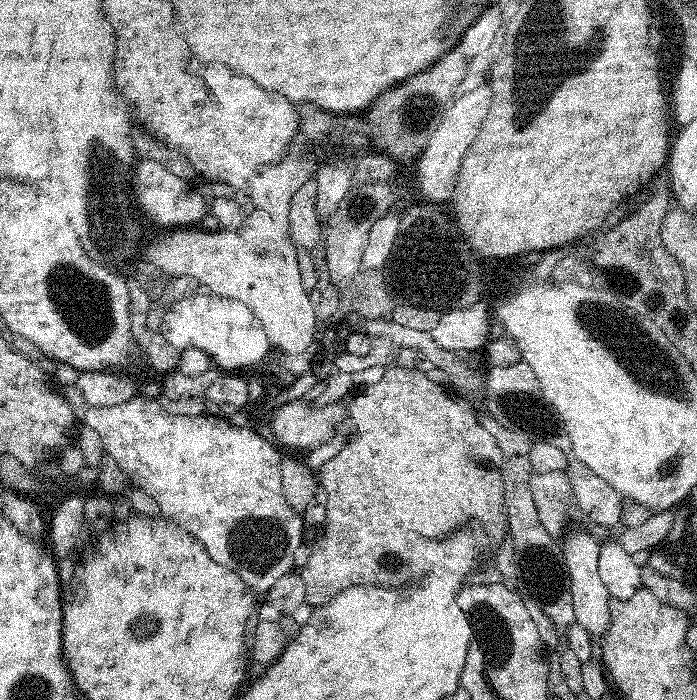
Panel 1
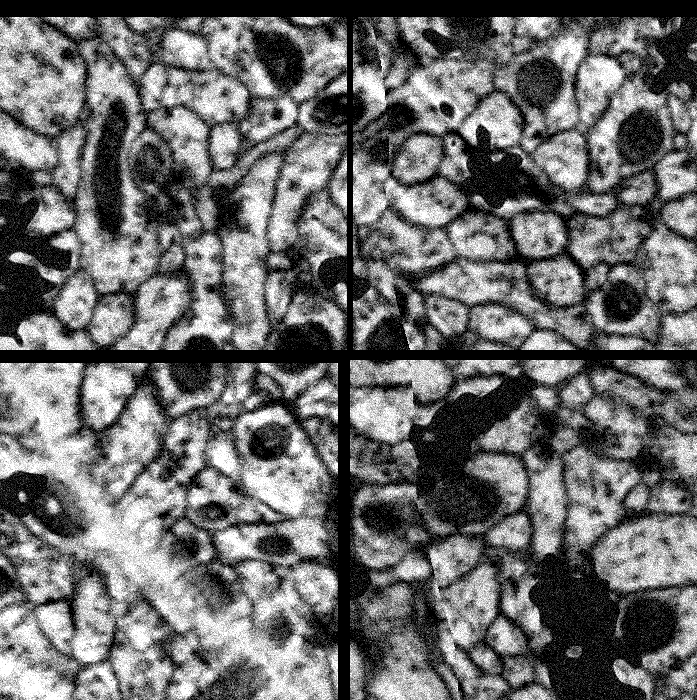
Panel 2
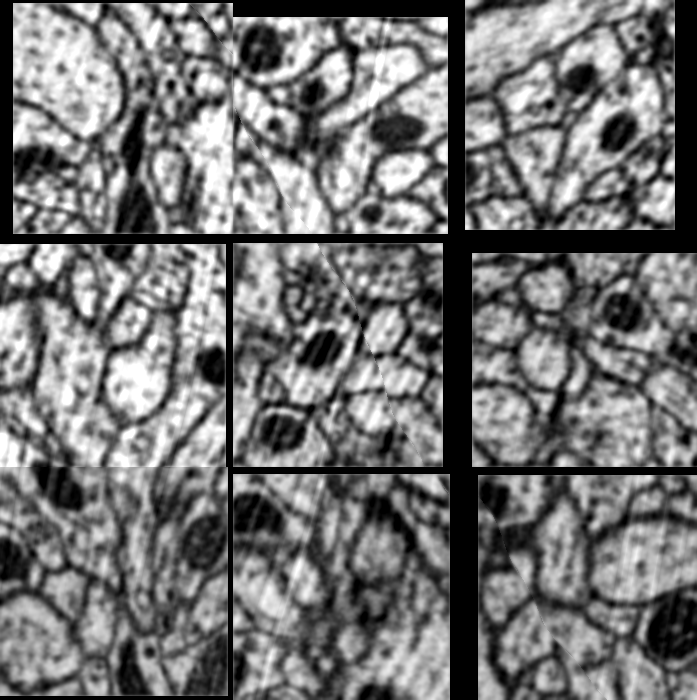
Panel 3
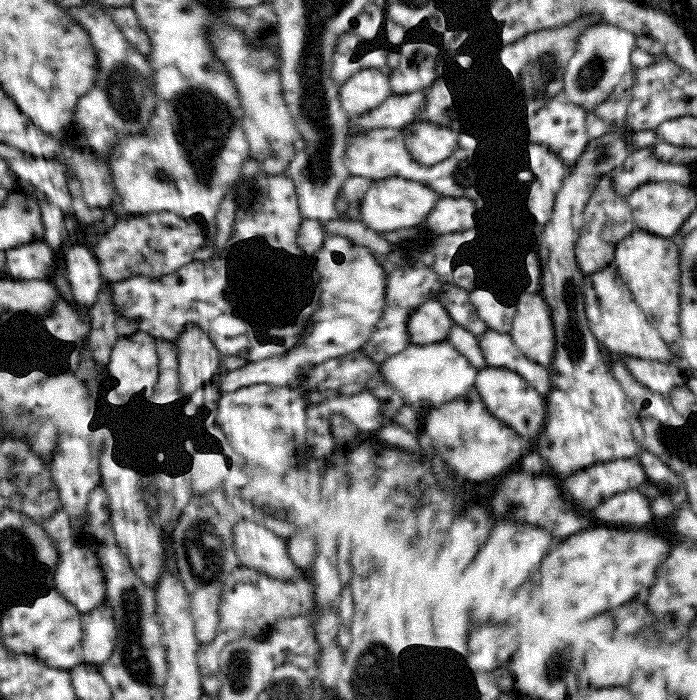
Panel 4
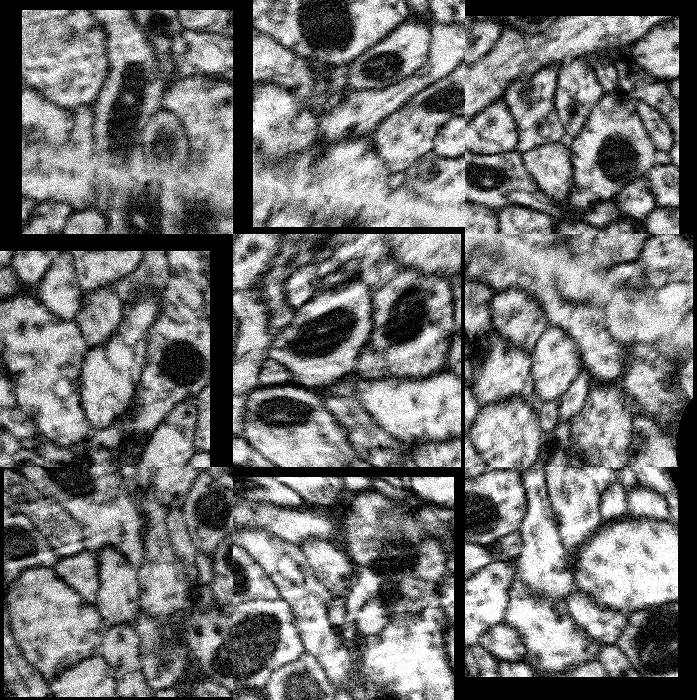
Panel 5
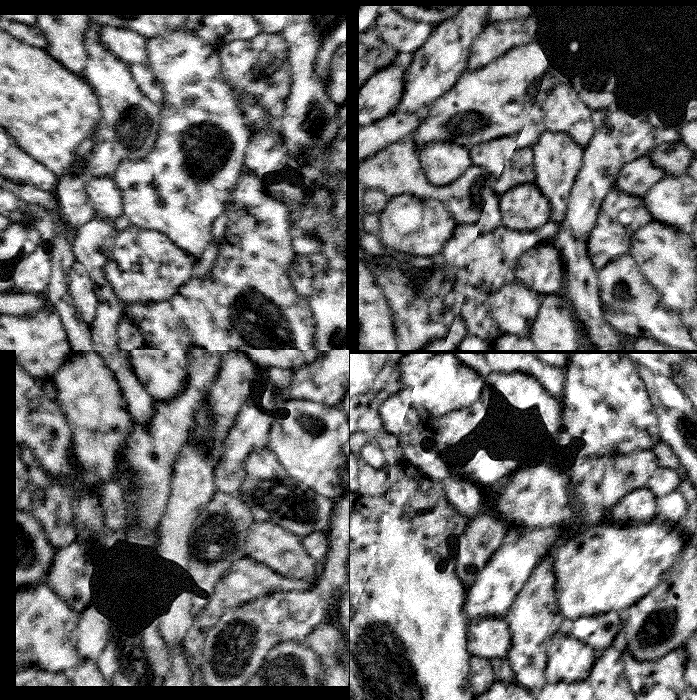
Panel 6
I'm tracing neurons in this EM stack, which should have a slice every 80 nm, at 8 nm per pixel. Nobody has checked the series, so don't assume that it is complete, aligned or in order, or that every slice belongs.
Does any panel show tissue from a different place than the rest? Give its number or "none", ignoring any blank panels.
1

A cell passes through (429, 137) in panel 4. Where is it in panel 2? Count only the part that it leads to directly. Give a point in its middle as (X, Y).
(418, 161)

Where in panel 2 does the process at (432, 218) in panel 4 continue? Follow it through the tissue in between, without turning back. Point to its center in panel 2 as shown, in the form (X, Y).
(478, 237)

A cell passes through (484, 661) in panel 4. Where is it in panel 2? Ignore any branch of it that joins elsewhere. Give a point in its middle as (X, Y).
(507, 639)

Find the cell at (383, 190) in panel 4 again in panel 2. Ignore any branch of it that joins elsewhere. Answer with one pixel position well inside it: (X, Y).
(436, 204)

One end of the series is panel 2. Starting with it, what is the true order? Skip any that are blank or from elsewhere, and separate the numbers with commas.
2, 5, 3, 6, 4

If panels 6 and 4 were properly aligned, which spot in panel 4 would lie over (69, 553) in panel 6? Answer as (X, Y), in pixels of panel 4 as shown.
(69, 555)

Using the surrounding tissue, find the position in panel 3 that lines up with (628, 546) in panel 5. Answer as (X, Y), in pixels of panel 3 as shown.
(658, 541)

